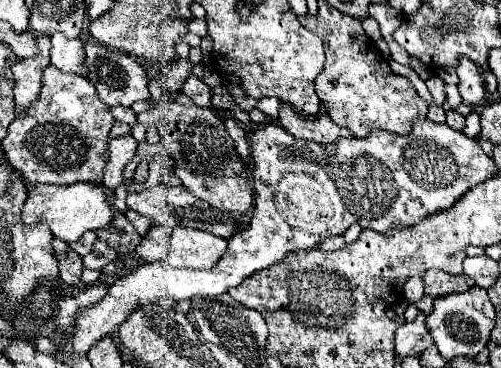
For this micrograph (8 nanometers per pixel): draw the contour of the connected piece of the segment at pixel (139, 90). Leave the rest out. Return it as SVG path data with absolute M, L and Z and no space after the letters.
M85 41L85 67L87 67L85 77L95 85L97 95L105 105L131 107L135 101L149 99L147 75L143 71L143 67L135 59L131 59L129 55L125 55L121 51L115 51L115 49L107 49L99 43Z

